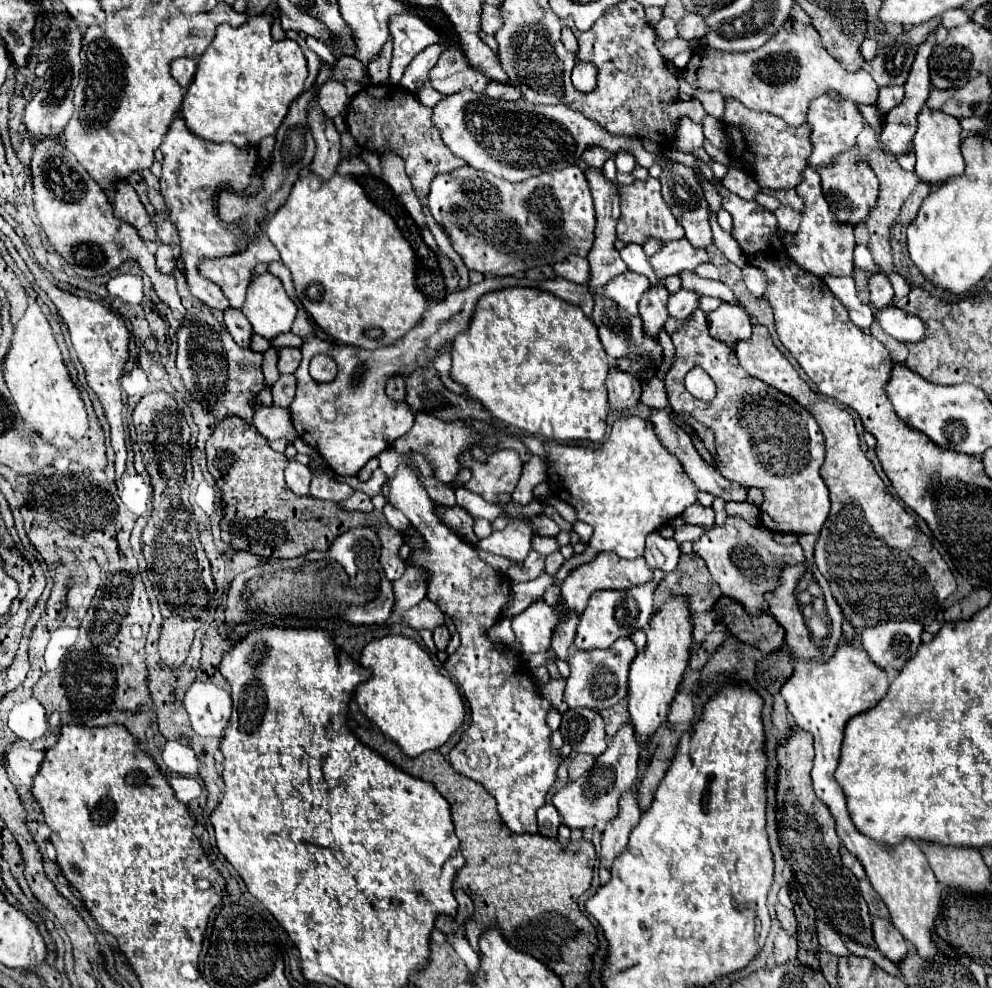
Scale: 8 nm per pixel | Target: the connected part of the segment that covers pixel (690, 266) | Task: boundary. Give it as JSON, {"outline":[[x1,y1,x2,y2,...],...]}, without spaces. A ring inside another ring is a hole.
{"outline":[[681,238,681,240,663,244,663,248,649,258,649,264,651,264,655,276,659,280,663,280,671,274,695,270,699,264,703,264,707,260,709,258,703,248,693,248,687,238]]}

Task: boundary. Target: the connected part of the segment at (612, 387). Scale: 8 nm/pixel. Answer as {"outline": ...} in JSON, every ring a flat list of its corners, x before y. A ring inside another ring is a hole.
{"outline":[[615,364,609,368,609,376,605,380,605,388,609,394,609,404,615,410,629,408,639,402,641,396,641,382,635,374,627,374,619,370]]}

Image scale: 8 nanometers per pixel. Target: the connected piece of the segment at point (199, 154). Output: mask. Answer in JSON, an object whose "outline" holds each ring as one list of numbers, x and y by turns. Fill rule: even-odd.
{"outline":[[181,114,171,122,167,134,163,136,161,142,161,152,163,152,163,174,161,174,161,194,165,198,165,206,169,208,169,216,171,222,175,222,179,236,181,236,181,256,185,260,185,268,187,268,187,284,193,296,197,296,201,302,205,302,207,306,215,308,215,310,227,310,229,308,229,300,223,296,219,286,213,286,213,282,209,282,207,278,199,276,197,272,197,262,203,258,221,258,221,256,229,256,229,254,237,254,239,252,239,230,235,230,235,226,227,226,225,222,221,222,217,218,217,206,215,206,215,194,219,192,219,188,231,188,233,192,241,192,249,186,251,180,251,168,255,166,255,160,251,160,253,154,257,154,255,146,235,146,231,142,209,142,203,140,195,134,191,134,191,130,187,130]]}

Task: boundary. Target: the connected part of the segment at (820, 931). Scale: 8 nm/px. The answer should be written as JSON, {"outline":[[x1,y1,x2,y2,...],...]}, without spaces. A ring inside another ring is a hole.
{"outline":[[817,920,817,938,819,938,819,944,823,950,835,954,835,956,843,956,843,954,849,954,847,946,843,944,841,936,837,934,837,930,827,924,825,920]]}

